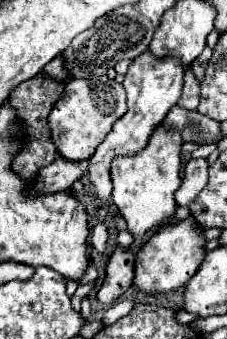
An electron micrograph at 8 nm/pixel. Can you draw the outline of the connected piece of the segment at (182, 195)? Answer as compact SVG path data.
M189 160L183 172L183 184L175 192L175 200L179 206L189 206L197 194L207 186L207 160Z

